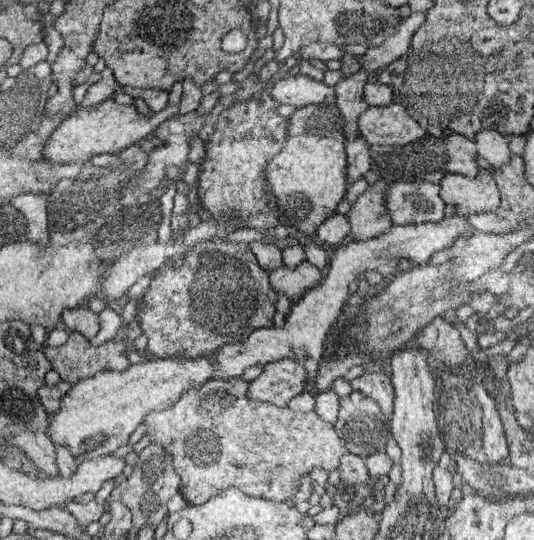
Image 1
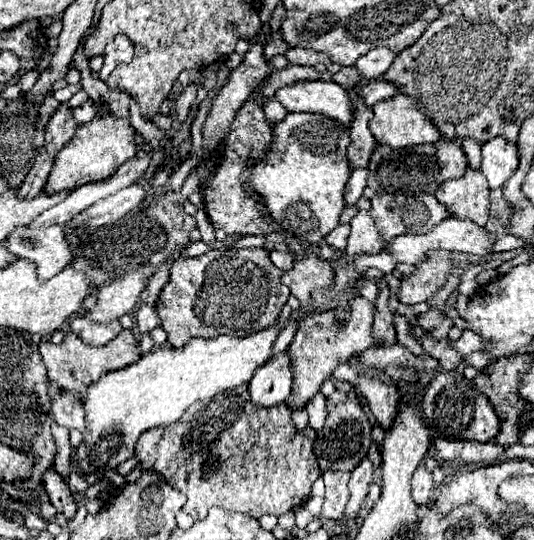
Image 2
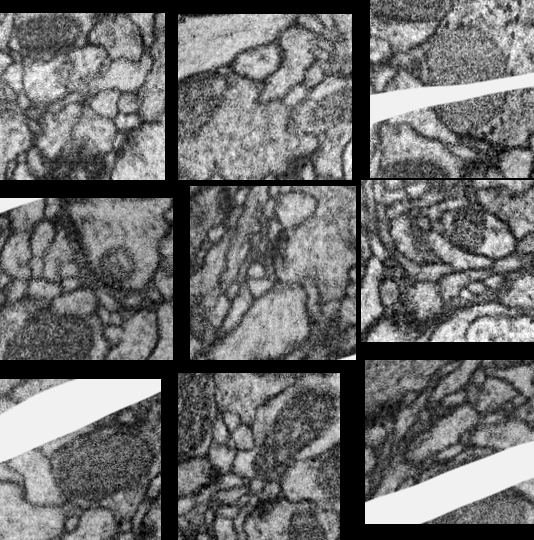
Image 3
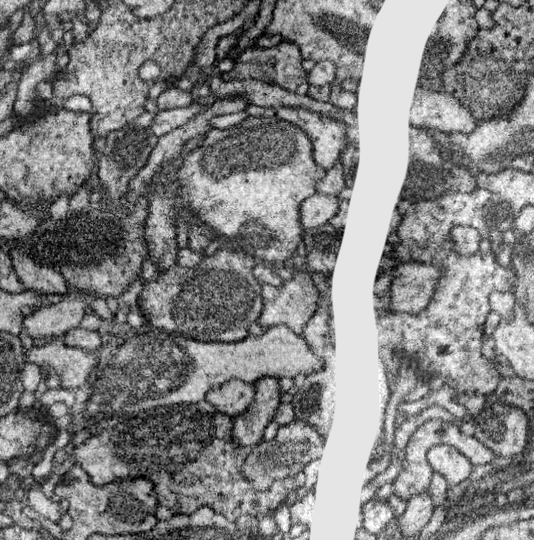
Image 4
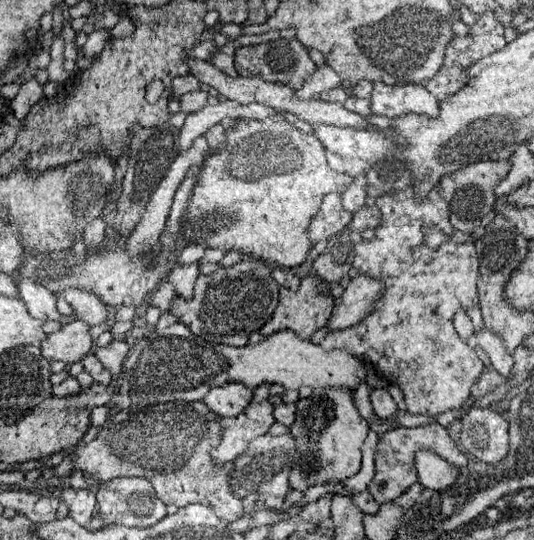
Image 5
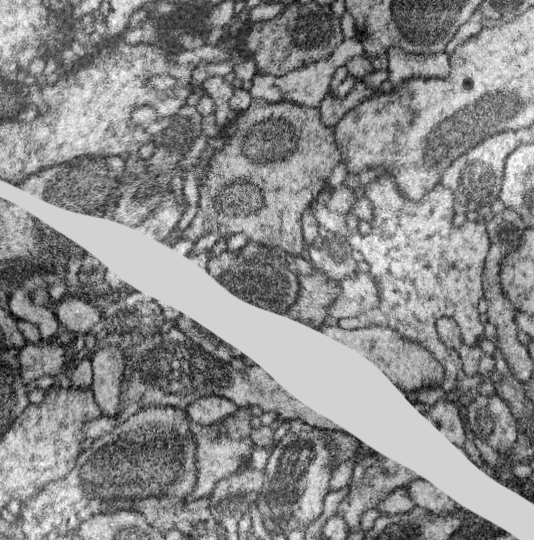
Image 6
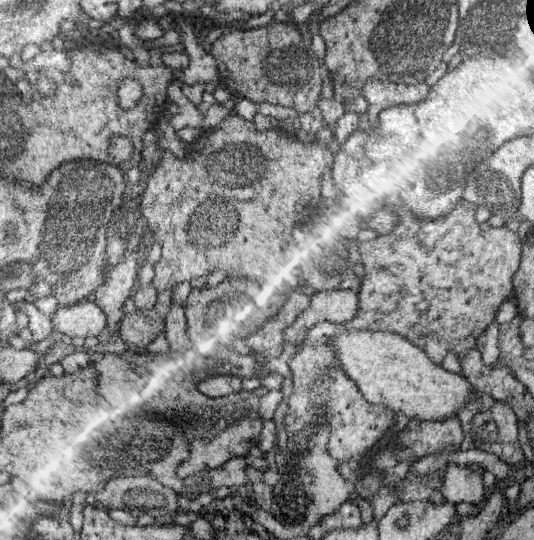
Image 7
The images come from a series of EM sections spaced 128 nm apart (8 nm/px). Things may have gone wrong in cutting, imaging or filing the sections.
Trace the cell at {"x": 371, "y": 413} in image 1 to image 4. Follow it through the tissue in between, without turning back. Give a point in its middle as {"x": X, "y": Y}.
{"x": 293, "y": 447}

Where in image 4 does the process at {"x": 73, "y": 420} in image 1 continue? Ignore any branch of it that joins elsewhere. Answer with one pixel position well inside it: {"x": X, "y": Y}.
{"x": 149, "y": 368}

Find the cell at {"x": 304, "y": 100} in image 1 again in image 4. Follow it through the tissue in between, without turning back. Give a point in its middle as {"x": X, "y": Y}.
{"x": 328, "y": 136}

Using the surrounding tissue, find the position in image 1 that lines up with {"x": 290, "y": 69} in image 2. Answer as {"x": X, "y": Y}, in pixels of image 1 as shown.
{"x": 289, "y": 72}

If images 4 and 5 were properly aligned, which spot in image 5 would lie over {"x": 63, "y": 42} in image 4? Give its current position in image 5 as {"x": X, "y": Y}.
{"x": 89, "y": 44}

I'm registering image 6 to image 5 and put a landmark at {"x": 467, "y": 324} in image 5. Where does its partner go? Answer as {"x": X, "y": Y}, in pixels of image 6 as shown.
{"x": 474, "y": 307}

